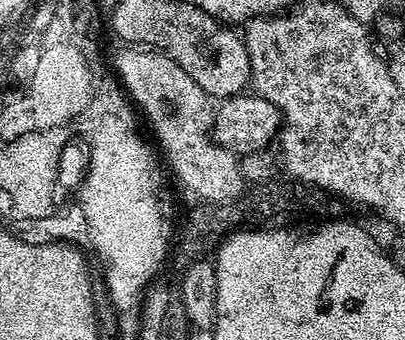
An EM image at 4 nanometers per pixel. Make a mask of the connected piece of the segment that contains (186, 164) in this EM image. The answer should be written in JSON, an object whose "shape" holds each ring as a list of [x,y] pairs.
{"shape":[[[126,46],[122,49],[124,50],[117,54],[114,62],[112,60],[112,68],[132,104],[139,110],[141,117],[144,120],[146,118],[155,138],[153,141],[167,169],[170,172],[172,170],[183,186],[200,196],[199,199],[203,201],[223,202],[224,199],[234,198],[241,194],[246,182],[242,179],[239,157],[231,150],[219,146],[211,134],[214,123],[214,106],[211,96],[164,51],[140,46]]]}

